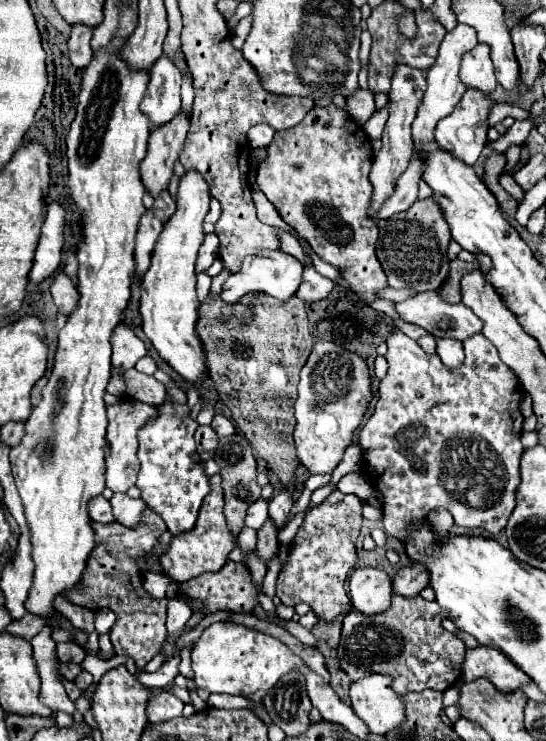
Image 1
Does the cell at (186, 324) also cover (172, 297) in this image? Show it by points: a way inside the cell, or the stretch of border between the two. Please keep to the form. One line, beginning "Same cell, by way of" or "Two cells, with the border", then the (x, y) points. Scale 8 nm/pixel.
Same cell, by way of (186, 310)

